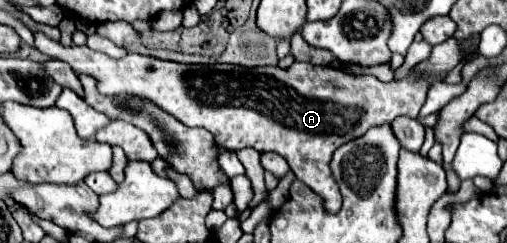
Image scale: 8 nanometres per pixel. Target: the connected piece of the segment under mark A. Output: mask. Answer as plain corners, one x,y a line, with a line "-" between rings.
33,31
35,47
53,57
69,63
75,73
87,73
97,77
97,89
103,95
137,95
153,101
163,111
177,117
187,127
203,127
211,131
219,147
227,151
239,151
245,147
253,147
259,153
277,153
287,159
291,171
297,179
301,179
313,193
323,199
327,213
337,213
341,209
341,193
339,185
333,179
329,169
331,155
345,141
353,141
367,133
367,129
391,123
393,119
405,115
417,119
419,109
425,103
427,91
431,83
421,81
421,77
407,77
403,81
383,83
371,75
351,77
345,73
335,73
329,67
319,67
313,63
293,63
289,69
281,67
241,67
241,65
181,65
171,61
161,61
145,55
125,55
121,59
111,59
105,53
91,51
87,45
63,45
61,41
49,39
41,31

